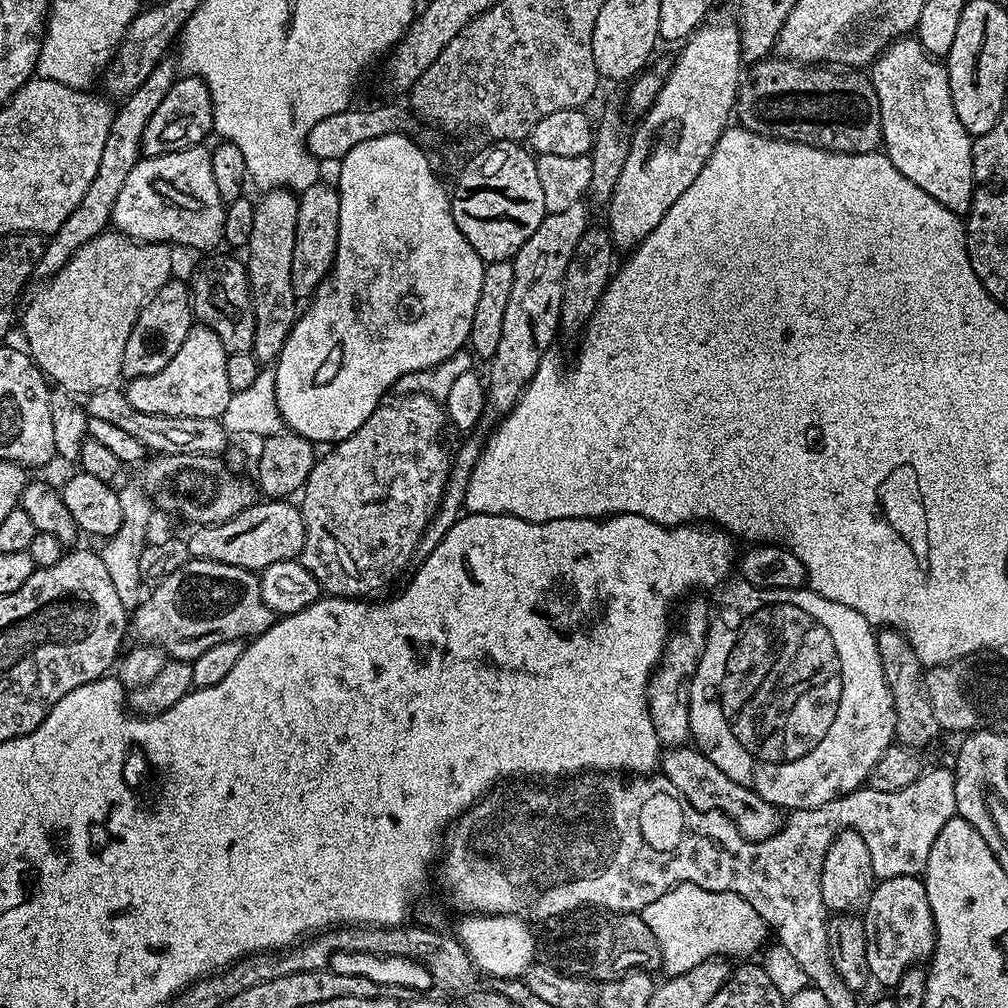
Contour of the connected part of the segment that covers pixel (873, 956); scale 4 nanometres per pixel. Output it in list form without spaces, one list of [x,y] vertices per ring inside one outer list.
[[[899,876],[881,880],[872,889],[868,905],[862,910],[866,957],[871,979],[888,990],[895,989],[906,970],[923,965],[936,948],[936,927],[923,879]]]

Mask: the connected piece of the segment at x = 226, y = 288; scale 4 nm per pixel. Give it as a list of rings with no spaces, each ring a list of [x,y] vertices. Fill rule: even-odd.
[[[212,256],[190,279],[192,290],[192,315],[199,323],[204,324],[218,338],[222,338],[222,346],[230,352],[251,352],[254,342],[254,302],[248,281],[248,266],[243,259],[235,260],[232,256]]]

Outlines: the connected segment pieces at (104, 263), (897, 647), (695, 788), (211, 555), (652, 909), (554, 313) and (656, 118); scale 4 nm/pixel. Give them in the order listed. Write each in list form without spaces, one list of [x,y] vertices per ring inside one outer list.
[[[107,230],[80,247],[78,251],[73,254],[73,258],[68,261],[66,266],[62,267],[62,269],[57,272],[56,276],[49,279],[47,283],[43,285],[45,288],[42,289],[25,308],[23,305],[22,320],[24,316],[24,340],[28,343],[28,345],[26,345],[26,351],[28,355],[36,361],[36,365],[40,367],[40,371],[44,373],[49,381],[55,382],[55,380],[57,380],[58,383],[56,384],[68,393],[79,394],[78,392],[81,392],[81,394],[87,394],[89,392],[97,392],[99,388],[111,388],[117,383],[116,379],[121,379],[122,350],[126,350],[126,341],[130,338],[130,332],[133,330],[134,322],[137,321],[138,314],[148,303],[149,298],[164,286],[165,282],[173,277],[172,252],[173,249],[167,244],[149,244],[147,242],[135,241],[123,233],[119,233],[115,230]]]
[[[881,627],[876,632],[876,645],[882,662],[882,674],[894,702],[896,740],[905,748],[924,750],[924,747],[942,732],[938,726],[938,718],[934,718],[932,702],[924,690],[925,665],[921,664],[918,654],[914,654],[914,646],[910,646],[907,638],[895,628]]]
[[[695,746],[668,748],[661,755],[658,768],[688,808],[697,808],[700,812],[720,812],[748,840],[765,840],[773,836],[781,826],[781,809],[766,802],[746,786],[738,786],[734,778],[726,778],[726,774],[722,774],[722,770],[718,770],[718,766],[714,766],[714,762],[710,762],[710,758],[706,758]]]
[[[265,499],[252,504],[226,522],[205,524],[193,532],[196,533],[187,537],[192,558],[253,570],[274,566],[274,562],[297,559],[304,545],[304,519],[299,507],[287,499]]]
[[[680,884],[662,894],[658,902],[650,902],[646,919],[654,938],[658,938],[660,962],[668,976],[686,974],[686,970],[694,970],[694,966],[713,958],[752,952],[770,936],[768,925],[750,902],[738,894],[702,890],[702,886],[693,884]]]
[[[581,202],[574,206],[566,206],[566,210],[558,210],[545,215],[543,222],[526,238],[526,242],[515,256],[512,257],[514,266],[514,286],[510,289],[510,303],[506,306],[506,315],[502,322],[502,339],[498,341],[498,350],[492,355],[486,372],[486,399],[484,401],[484,420],[499,421],[520,400],[524,387],[534,378],[542,358],[549,355],[552,339],[560,328],[560,311],[562,310],[562,286],[566,278],[566,266],[570,266],[570,258],[578,246],[578,238],[588,229],[587,203]]]
[[[705,23],[696,29],[691,36],[688,37],[684,48],[680,52],[680,57],[668,69],[668,75],[664,77],[664,85],[658,94],[658,98],[650,106],[648,112],[643,113],[641,122],[632,132],[632,141],[630,142],[630,154],[626,154],[626,166],[622,166],[622,174],[618,178],[618,186],[614,186],[614,194],[610,198],[610,202],[606,205],[608,212],[608,220],[606,219],[606,227],[610,235],[612,235],[612,244],[617,250],[631,250],[650,234],[650,230],[654,230],[654,226],[658,226],[658,222],[662,222],[662,218],[666,218],[666,210],[670,210],[670,206],[674,206],[674,202],[678,202],[678,198],[682,198],[682,194],[686,194],[686,186],[690,186],[690,182],[694,182],[694,178],[698,178],[698,170],[702,170],[702,166],[706,166],[706,158],[710,158],[710,154],[714,150],[714,146],[718,142],[718,138],[724,133],[725,128],[729,127],[730,121],[734,116],[736,107],[736,94],[740,91],[740,82],[742,79],[742,53],[740,51],[740,29],[735,23],[732,24],[712,24]]]

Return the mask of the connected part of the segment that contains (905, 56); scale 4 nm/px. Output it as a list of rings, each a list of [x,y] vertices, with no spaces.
[[[915,38],[895,40],[877,60],[870,65],[870,79],[878,94],[878,106],[882,114],[882,151],[885,156],[914,182],[922,186],[930,198],[934,198],[946,210],[966,214],[972,209],[972,194],[977,177],[972,165],[972,141],[968,131],[958,122],[954,110],[954,98],[950,94],[947,67],[937,57],[930,56]]]

